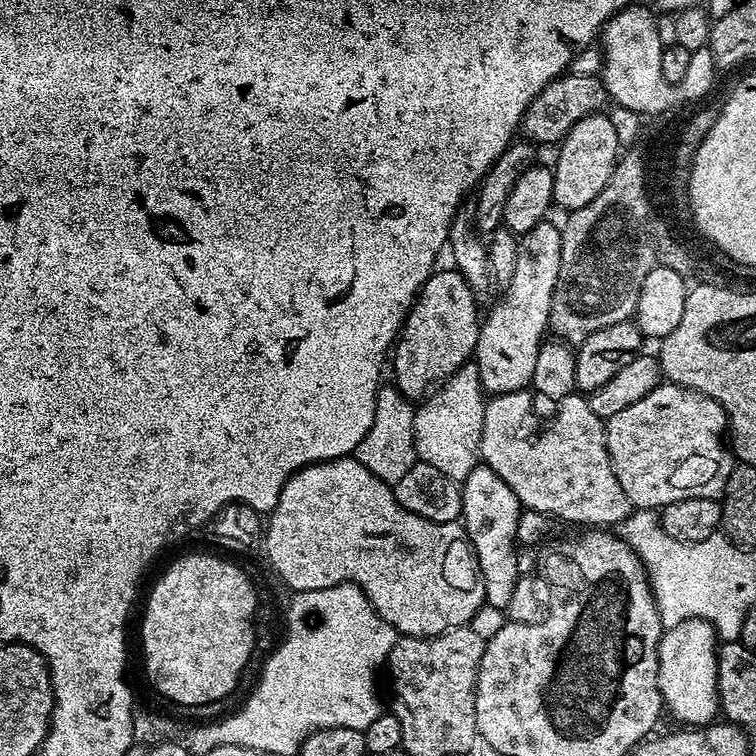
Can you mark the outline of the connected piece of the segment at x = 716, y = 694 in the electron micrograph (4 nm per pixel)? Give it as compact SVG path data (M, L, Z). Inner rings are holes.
M683 620L678 626L664 628L658 646L658 690L663 707L684 726L707 726L720 712L720 691L716 685L718 637L708 620Z

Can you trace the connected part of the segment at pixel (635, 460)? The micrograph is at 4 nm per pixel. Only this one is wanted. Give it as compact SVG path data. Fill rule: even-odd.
M662 382L654 390L650 390L650 394L646 394L646 398L638 398L638 402L626 406L626 410L618 410L618 414L610 417L606 422L606 431L608 434L608 453L610 454L610 462L614 466L614 474L618 478L618 486L622 486L622 490L626 493L626 498L630 498L633 509L661 510L660 508L666 507L667 504L669 506L675 506L679 499L717 499L723 497L728 475L734 467L734 457L729 445L726 443L728 416L724 413L724 407L714 398L710 398L701 392L695 392L692 388L683 388L680 384Z

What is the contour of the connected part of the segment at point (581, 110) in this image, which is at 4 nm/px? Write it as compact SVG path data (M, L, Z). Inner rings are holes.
M565 73L551 80L531 100L521 120L521 133L524 132L523 137L531 143L557 145L582 118L599 113L605 102L608 102L608 95L601 77Z

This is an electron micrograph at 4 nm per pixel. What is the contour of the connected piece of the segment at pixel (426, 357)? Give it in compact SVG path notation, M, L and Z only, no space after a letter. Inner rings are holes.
M433 271L428 281L420 287L412 309L404 319L390 360L396 375L394 386L405 399L419 402L433 391L434 386L449 380L463 364L473 359L481 321L476 320L477 293L461 272Z

